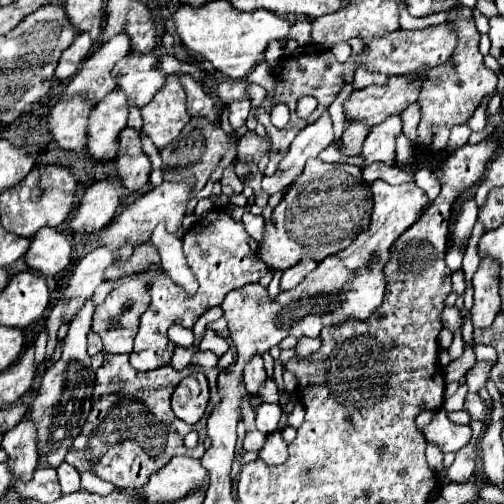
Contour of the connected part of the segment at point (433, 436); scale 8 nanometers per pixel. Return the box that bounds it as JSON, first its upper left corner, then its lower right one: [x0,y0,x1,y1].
[422,409,472,453]

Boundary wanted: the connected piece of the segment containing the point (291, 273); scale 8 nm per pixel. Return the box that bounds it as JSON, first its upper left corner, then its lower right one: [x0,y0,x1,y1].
[280,257,316,291]

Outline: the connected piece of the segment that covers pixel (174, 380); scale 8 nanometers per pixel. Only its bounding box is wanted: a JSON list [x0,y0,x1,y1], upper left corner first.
[66,355,220,489]

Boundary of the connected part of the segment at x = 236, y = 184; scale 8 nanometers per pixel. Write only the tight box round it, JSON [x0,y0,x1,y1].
[220,163,244,197]

